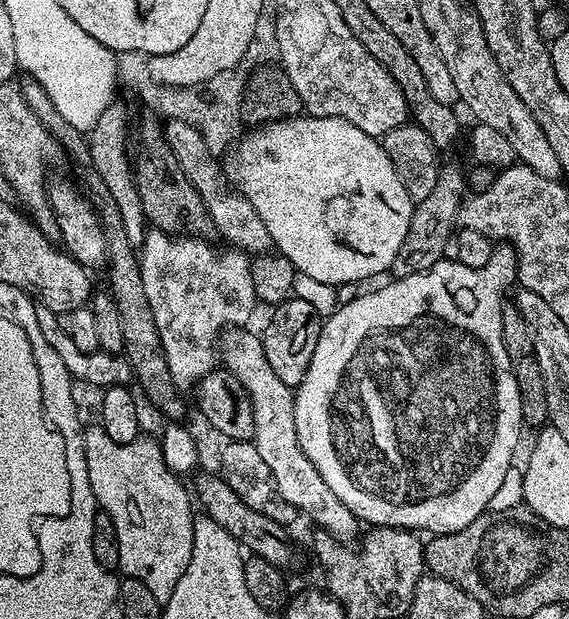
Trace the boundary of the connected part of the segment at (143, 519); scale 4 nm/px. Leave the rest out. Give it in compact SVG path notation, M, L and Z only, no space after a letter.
M99 423L85 425L83 447L87 451L87 475L91 475L91 488L98 506L115 523L115 535L119 543L119 569L125 577L139 579L151 590L151 595L163 603L171 599L175 585L184 577L187 563L191 563L193 536L195 534L195 510L191 493L185 490L180 476L170 471L163 459L163 451L156 440L146 435L138 436L131 443L115 443L111 435Z

